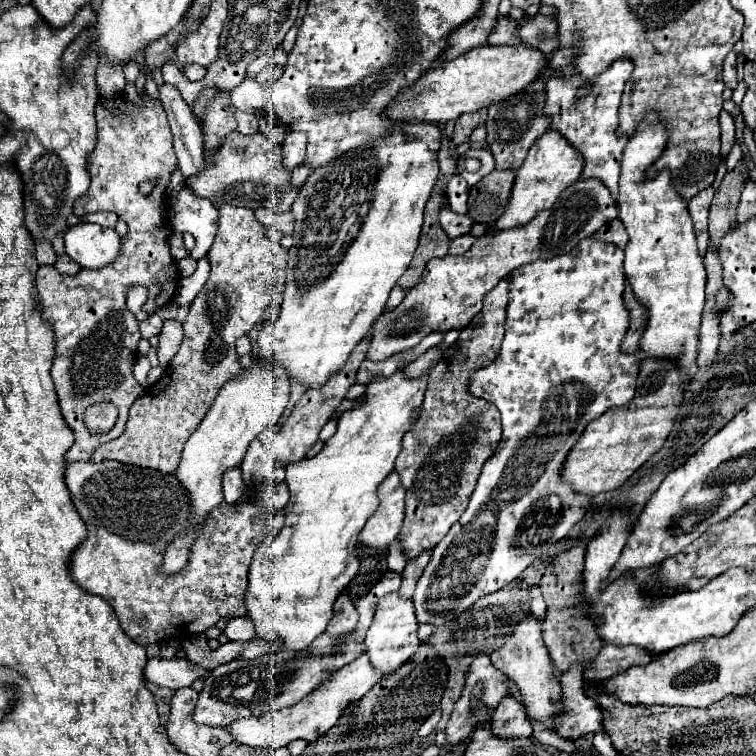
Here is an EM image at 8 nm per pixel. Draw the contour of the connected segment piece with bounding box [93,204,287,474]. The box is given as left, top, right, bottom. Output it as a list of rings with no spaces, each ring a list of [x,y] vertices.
[[[215,206],[219,208],[219,230],[207,252],[211,274],[183,322],[181,348],[165,368],[157,386],[149,388],[131,406],[125,432],[117,440],[99,446],[93,454],[93,462],[119,460],[123,464],[171,474],[179,464],[183,442],[197,430],[221,386],[243,374],[235,350],[237,338],[245,336],[255,324],[277,318],[279,314],[287,250],[265,236],[265,226],[255,218],[251,208]]]

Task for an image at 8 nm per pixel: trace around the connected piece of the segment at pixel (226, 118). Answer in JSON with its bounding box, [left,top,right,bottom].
[201,92,237,150]

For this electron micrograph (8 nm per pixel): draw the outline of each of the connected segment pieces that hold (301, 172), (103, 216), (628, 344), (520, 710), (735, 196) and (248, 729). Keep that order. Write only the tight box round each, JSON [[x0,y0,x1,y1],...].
[[291,166,311,190],[83,212,119,228],[621,290,643,354],[493,694,533,738],[709,158,749,248],[225,656,375,748]]

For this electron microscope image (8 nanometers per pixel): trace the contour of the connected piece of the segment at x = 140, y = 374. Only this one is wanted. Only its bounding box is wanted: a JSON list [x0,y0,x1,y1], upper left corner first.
[133,356,149,386]

